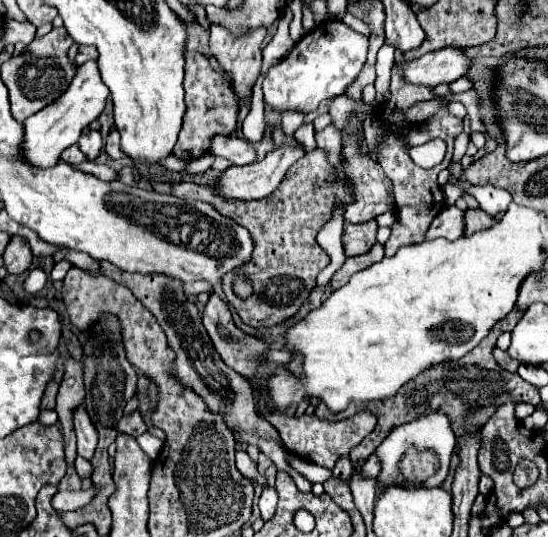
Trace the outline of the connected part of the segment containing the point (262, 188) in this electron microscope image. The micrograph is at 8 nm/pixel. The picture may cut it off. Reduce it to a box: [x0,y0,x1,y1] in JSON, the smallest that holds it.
[214,142,306,200]

